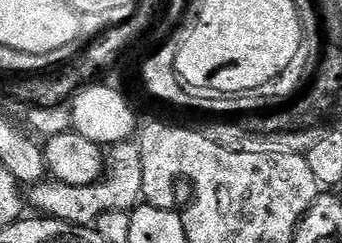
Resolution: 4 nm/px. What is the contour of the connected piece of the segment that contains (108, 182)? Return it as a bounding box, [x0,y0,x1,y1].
[29,142,143,226]

